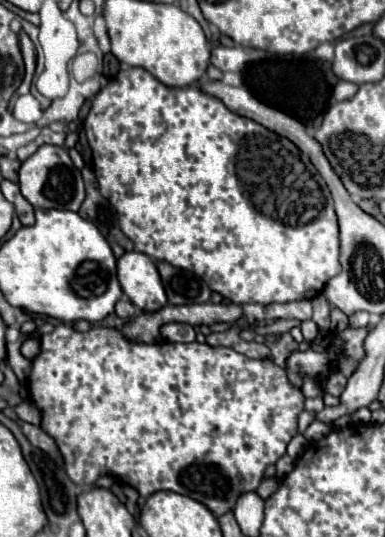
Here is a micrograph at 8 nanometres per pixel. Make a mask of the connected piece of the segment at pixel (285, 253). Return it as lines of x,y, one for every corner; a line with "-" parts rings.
128,67
116,75
100,93
94,97
90,113
84,121
84,131
88,137
88,143
92,147
94,157
94,173
98,179
100,193
112,203
112,207
118,213
118,223
124,231
124,235
134,243
136,251
142,251
150,255
154,261
164,261
186,269
200,279
208,283
208,287
216,293
220,293
224,299
232,303
290,303
298,299
314,299
320,295
328,279
338,275
340,263
340,241
338,241
338,223
334,215
334,205
330,191
316,171
316,167
310,163
308,155
304,155
292,141
286,137
280,137
266,127
254,123
252,119
240,117
238,113
232,113
218,97
212,97
204,91
200,91
196,85
190,87
166,87
158,79
154,79
146,69
142,67

